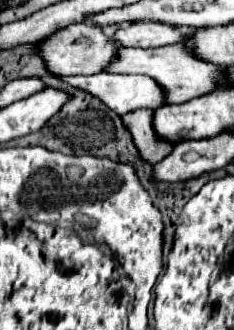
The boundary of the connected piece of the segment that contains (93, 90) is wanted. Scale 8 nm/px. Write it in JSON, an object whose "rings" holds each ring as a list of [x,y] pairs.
{"rings":[[[96,73],[96,75],[78,75],[78,77],[62,77],[62,81],[70,87],[82,89],[88,95],[102,101],[106,107],[124,115],[134,109],[158,109],[164,105],[158,85],[142,75],[112,75],[112,73]]]}

